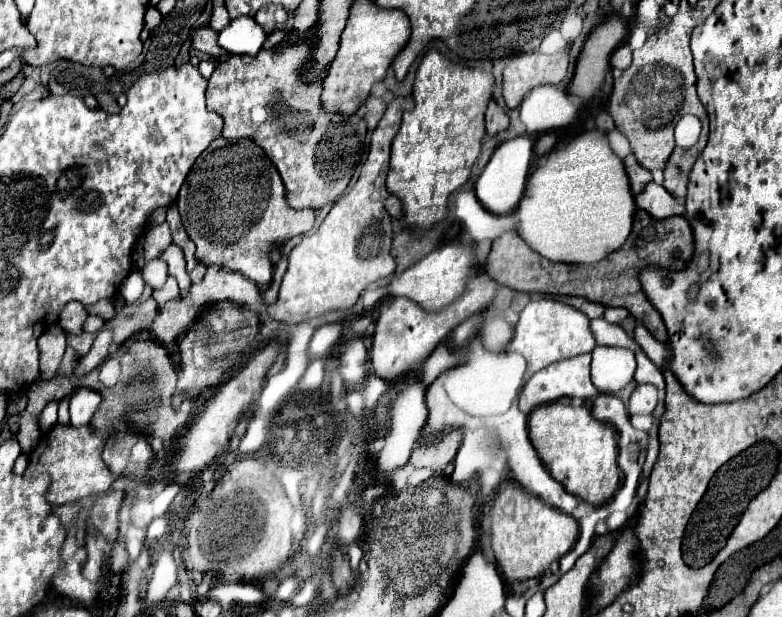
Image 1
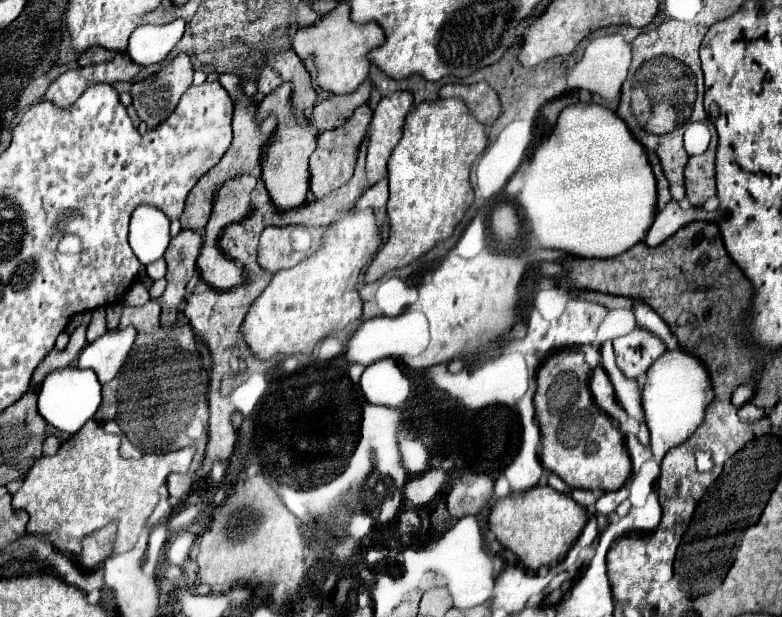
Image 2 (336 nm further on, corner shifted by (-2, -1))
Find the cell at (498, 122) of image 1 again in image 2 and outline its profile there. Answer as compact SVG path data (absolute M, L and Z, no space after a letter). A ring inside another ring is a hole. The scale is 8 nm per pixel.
M478 82L472 86L464 86L464 84L446 84L440 90L440 98L460 98L470 112L482 122L482 124L492 124L498 114L500 114L500 102L496 92L486 84L486 82Z

